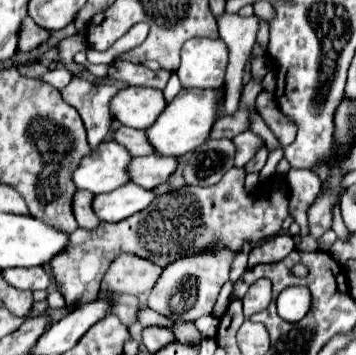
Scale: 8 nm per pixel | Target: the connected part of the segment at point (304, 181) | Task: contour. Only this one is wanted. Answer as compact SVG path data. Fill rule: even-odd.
M290 170L288 172L290 186L290 218L300 226L300 236L308 236L308 208L320 192L320 178L312 170Z

